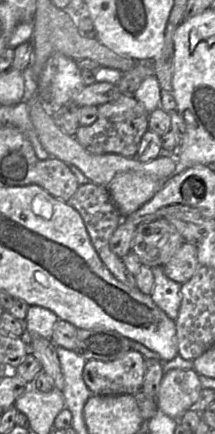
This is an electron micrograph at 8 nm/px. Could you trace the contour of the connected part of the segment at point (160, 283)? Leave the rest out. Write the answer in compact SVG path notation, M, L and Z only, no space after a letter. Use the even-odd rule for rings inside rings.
M161 265L152 270L154 285L151 299L170 319L175 320L181 304L181 284L169 279Z

